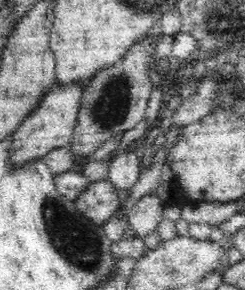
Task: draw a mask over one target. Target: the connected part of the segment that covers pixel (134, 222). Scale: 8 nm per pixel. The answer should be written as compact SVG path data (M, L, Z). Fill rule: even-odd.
M155 193L141 197L127 213L131 235L144 238L156 231L160 221L164 219L164 203Z

